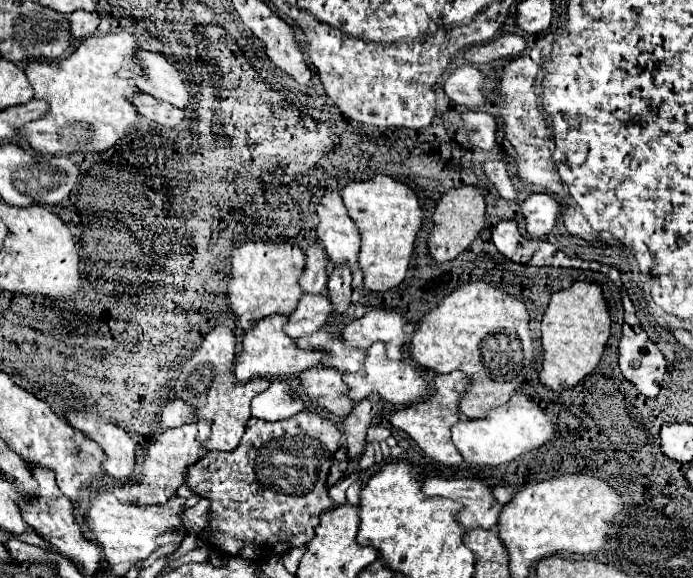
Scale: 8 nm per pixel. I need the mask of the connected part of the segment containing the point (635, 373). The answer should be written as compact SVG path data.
M620 291L620 297L622 297L622 307L624 307L624 325L622 325L622 339L618 343L618 367L622 371L622 377L626 381L630 381L640 395L656 397L658 391L660 391L660 385L664 381L664 373L666 373L664 355L656 347L656 343L650 341L646 331L640 327L634 305L628 299L628 293Z

